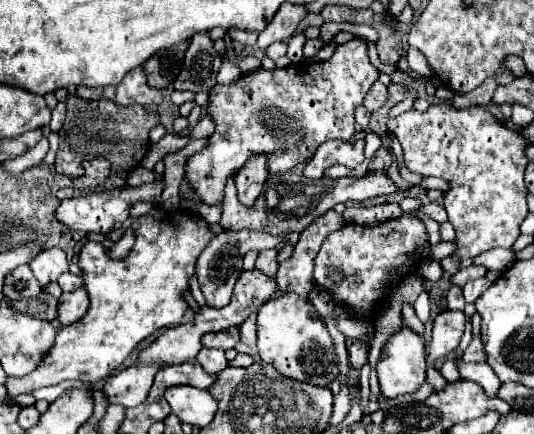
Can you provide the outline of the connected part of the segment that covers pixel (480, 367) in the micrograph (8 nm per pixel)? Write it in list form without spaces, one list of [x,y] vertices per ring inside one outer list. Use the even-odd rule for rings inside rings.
[[[457,357],[457,369],[461,377],[479,383],[485,393],[497,395],[497,385],[501,381],[497,381],[497,375],[493,373],[493,369],[489,369],[487,363],[465,363],[461,357]]]

